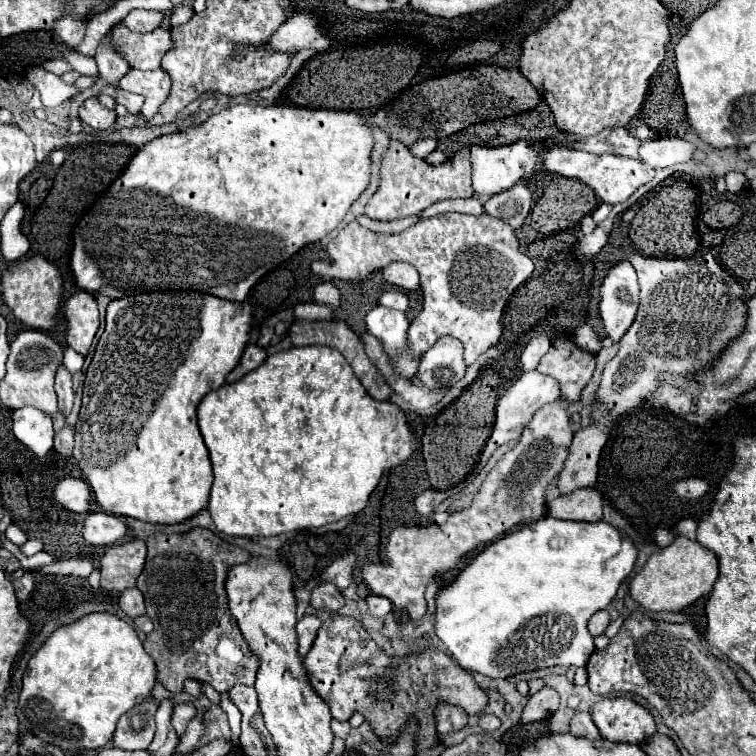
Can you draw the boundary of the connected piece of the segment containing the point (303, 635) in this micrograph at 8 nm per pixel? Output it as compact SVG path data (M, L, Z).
M305 614L299 622L297 622L297 634L299 634L299 654L305 656L315 640L315 634L321 626L321 620L315 614Z

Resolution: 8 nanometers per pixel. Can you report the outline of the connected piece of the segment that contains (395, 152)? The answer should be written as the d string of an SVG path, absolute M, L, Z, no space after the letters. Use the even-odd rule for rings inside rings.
M391 140L381 158L379 176L381 176L379 190L371 196L371 200L365 206L365 214L375 220L397 220L397 218L413 216L439 200L473 196L473 184L471 184L473 166L469 160L469 146L459 148L443 164L431 166L423 158L415 158L403 142Z

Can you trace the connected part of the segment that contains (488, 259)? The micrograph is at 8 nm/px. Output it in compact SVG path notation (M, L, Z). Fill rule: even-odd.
M447 212L441 216L419 220L417 224L409 226L407 230L399 234L377 234L363 226L359 226L355 220L349 222L327 246L327 260L313 262L311 268L315 274L329 276L329 278L341 278L341 280L361 280L369 276L373 270L383 269L395 261L413 264L421 276L421 290L425 294L423 298L423 310L421 314L411 322L407 330L407 350L415 356L425 354L441 336L453 336L463 342L465 346L465 362L473 364L475 358L485 352L489 346L495 346L501 336L501 314L503 306L513 294L513 290L525 282L531 272L535 270L535 264L529 256L519 252L519 240L505 222L483 214L483 216L469 216L459 212Z

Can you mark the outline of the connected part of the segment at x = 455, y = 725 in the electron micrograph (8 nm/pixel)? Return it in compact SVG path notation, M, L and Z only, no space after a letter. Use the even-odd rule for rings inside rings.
M441 702L435 708L435 728L439 736L447 736L451 732L461 730L467 724L467 712L461 710L459 706Z

